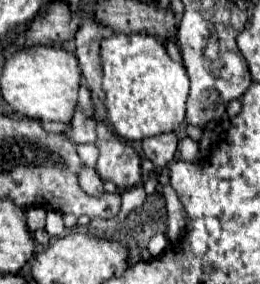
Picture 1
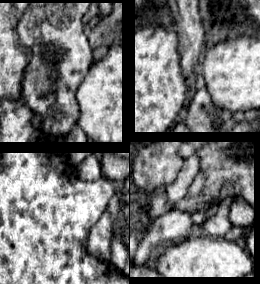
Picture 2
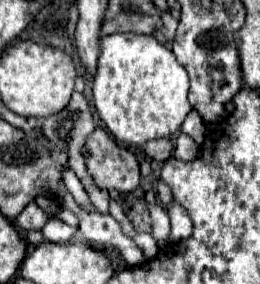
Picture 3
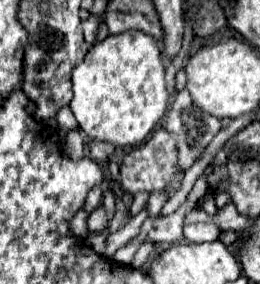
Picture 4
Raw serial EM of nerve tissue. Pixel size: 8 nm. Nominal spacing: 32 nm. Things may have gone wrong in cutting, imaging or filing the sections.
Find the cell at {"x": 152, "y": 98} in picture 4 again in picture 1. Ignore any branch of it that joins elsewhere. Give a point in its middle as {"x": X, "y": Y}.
{"x": 145, "y": 94}

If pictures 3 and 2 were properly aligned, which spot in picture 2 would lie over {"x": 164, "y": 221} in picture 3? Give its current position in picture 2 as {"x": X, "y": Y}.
{"x": 114, "y": 239}

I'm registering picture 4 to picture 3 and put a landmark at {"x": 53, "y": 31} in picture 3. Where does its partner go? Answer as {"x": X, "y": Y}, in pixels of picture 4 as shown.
{"x": 206, "y": 31}

